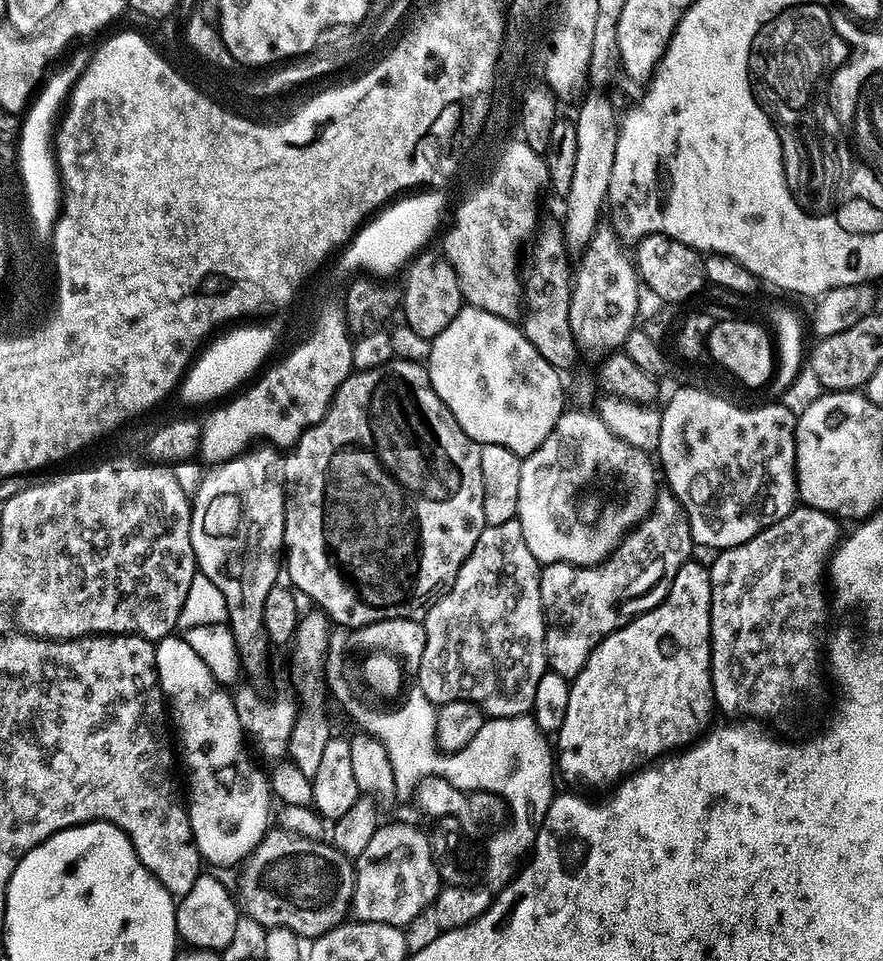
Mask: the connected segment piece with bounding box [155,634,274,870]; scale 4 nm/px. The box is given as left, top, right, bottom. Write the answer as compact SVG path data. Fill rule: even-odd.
M180 634L163 636L155 641L155 646L158 682L170 709L170 720L178 737L179 751L180 748L184 751L184 764L188 767L186 803L192 837L200 851L201 861L208 863L209 860L210 863L217 864L220 870L235 869L243 865L248 853L255 850L270 830L268 811L274 805L274 797L269 777L248 757L248 752L244 749L246 733L236 713L233 693L212 676L210 668L191 649L185 637Z

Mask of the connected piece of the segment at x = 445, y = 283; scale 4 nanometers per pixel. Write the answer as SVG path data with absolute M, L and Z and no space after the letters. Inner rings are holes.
M424 250L407 265L408 277L402 280L402 320L422 334L422 338L432 341L458 314L460 308L465 307L464 295L458 286L458 274L454 274L454 266L444 257L443 251Z

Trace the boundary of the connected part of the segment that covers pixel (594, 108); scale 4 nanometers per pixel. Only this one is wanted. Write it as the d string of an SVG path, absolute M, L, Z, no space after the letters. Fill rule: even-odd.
M592 92L580 104L574 115L578 134L578 154L574 158L574 175L570 178L570 190L562 198L564 204L564 244L569 253L586 250L590 238L601 225L600 215L605 215L610 190L610 174L614 174L614 154L618 150L620 120L616 108L600 92Z

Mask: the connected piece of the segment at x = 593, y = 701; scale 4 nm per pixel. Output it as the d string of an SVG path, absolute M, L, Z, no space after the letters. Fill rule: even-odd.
M690 558L674 574L668 596L658 607L633 615L630 623L610 633L588 655L584 668L571 681L566 716L554 736L554 760L559 775L561 772L566 779L581 780L584 784L615 786L649 762L696 743L709 731L712 708L714 712L711 605L708 568Z

